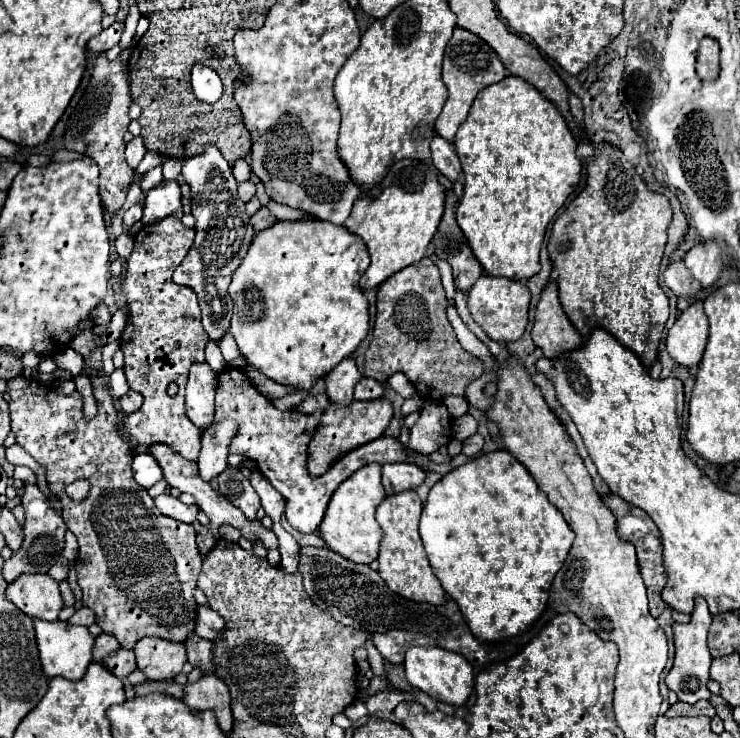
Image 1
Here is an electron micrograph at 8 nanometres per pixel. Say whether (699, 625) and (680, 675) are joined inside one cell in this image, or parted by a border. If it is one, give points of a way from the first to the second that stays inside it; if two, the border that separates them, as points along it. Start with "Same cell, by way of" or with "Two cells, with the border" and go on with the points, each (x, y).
Same cell, by way of (696, 648)

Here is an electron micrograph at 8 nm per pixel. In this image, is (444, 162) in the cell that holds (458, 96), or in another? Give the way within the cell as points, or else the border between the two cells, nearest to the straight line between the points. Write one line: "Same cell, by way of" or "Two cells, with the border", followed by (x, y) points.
Two cells, with the border (437, 135), (442, 136), (449, 142), (454, 143)

